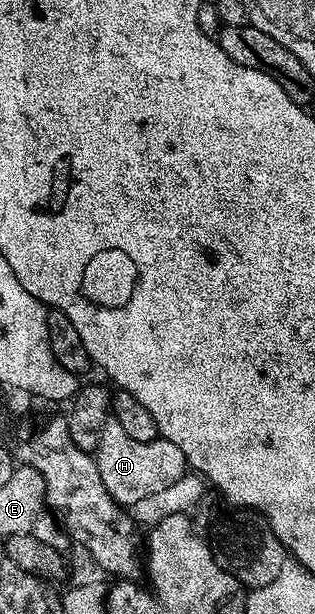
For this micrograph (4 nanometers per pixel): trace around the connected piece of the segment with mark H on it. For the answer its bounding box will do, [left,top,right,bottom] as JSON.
[93,418,188,509]

